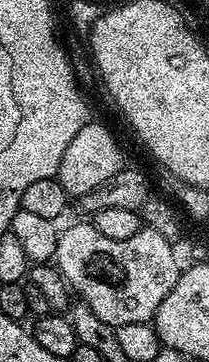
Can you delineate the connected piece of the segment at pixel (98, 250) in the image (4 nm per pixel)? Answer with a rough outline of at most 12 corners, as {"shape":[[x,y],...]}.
{"shape":[[84,221],[54,263],[118,328],[155,320],[182,270],[149,227],[114,241]]}

